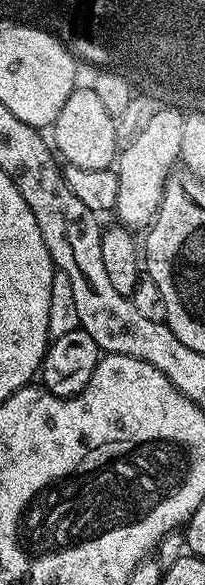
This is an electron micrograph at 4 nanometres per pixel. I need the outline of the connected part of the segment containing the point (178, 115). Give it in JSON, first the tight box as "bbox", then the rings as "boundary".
{"bbox":[116,106,186,230],"boundary":[[[162,106],[152,114],[149,125],[131,147],[119,151],[116,157],[118,173],[117,223],[127,230],[142,230],[153,224],[154,215],[164,194],[166,180],[179,163],[182,151],[180,141],[184,135],[186,116],[183,109]]]}

